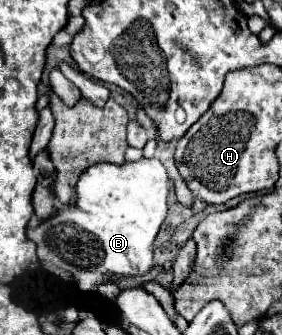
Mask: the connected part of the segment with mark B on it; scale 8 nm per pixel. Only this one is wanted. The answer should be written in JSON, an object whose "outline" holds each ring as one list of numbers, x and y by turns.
{"outline":[[140,159,138,163,124,163,122,167,114,167,110,163,100,163,100,165,92,165,88,167,78,185,76,185,76,203,68,205,68,207,62,207,58,209,58,213,42,223,38,221,32,221,30,223,30,229,28,229,28,235,30,239,34,239,34,243,38,245,38,255,40,255,40,261,42,265,50,263,50,271,56,273,56,275,62,275,62,271,66,273,78,273,78,271,102,271,102,273,118,273,118,275,144,275,148,273,152,267,156,267,154,263,154,253,152,253,152,243,160,231,160,225,164,223,166,219,166,213,168,213,168,205,166,205,166,195,168,195,168,173,166,173,166,167,162,163,158,163,156,159]]}

